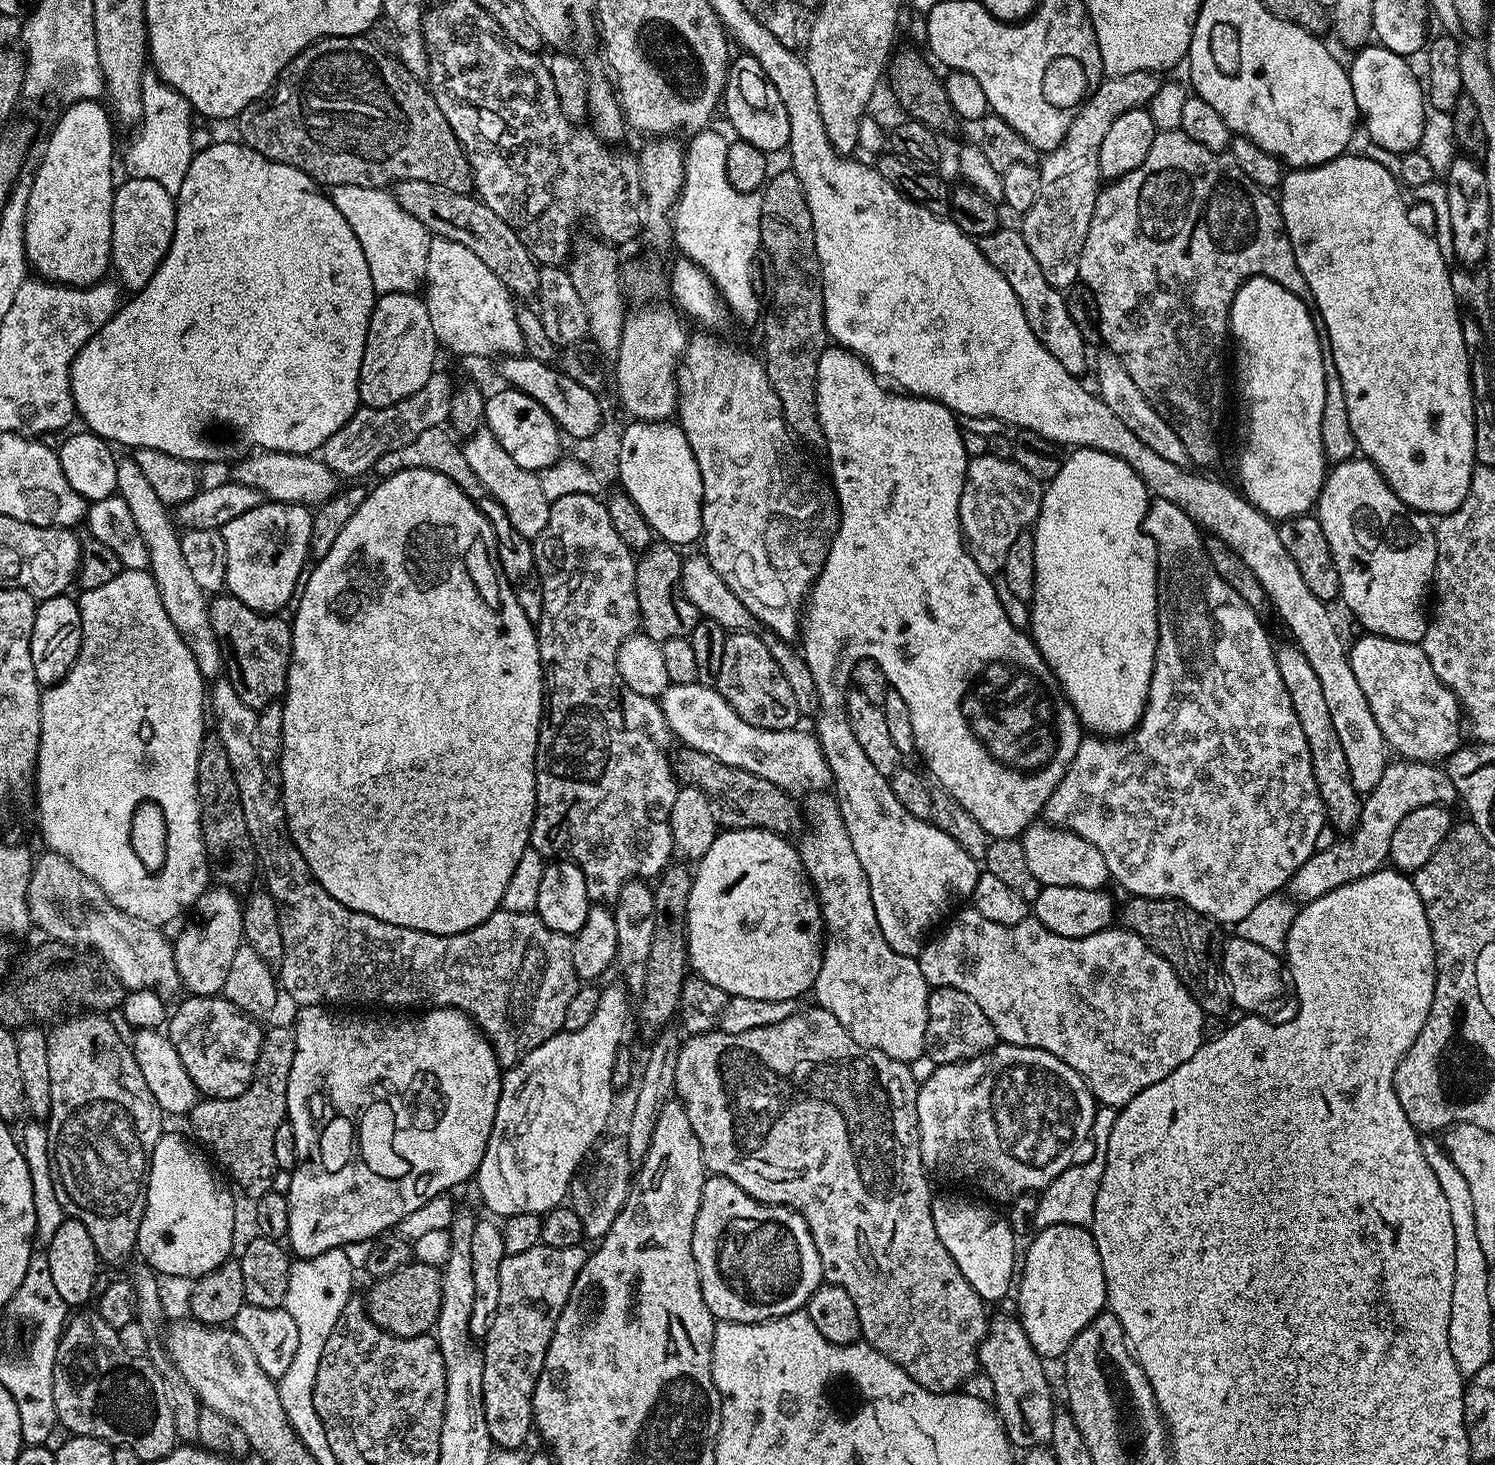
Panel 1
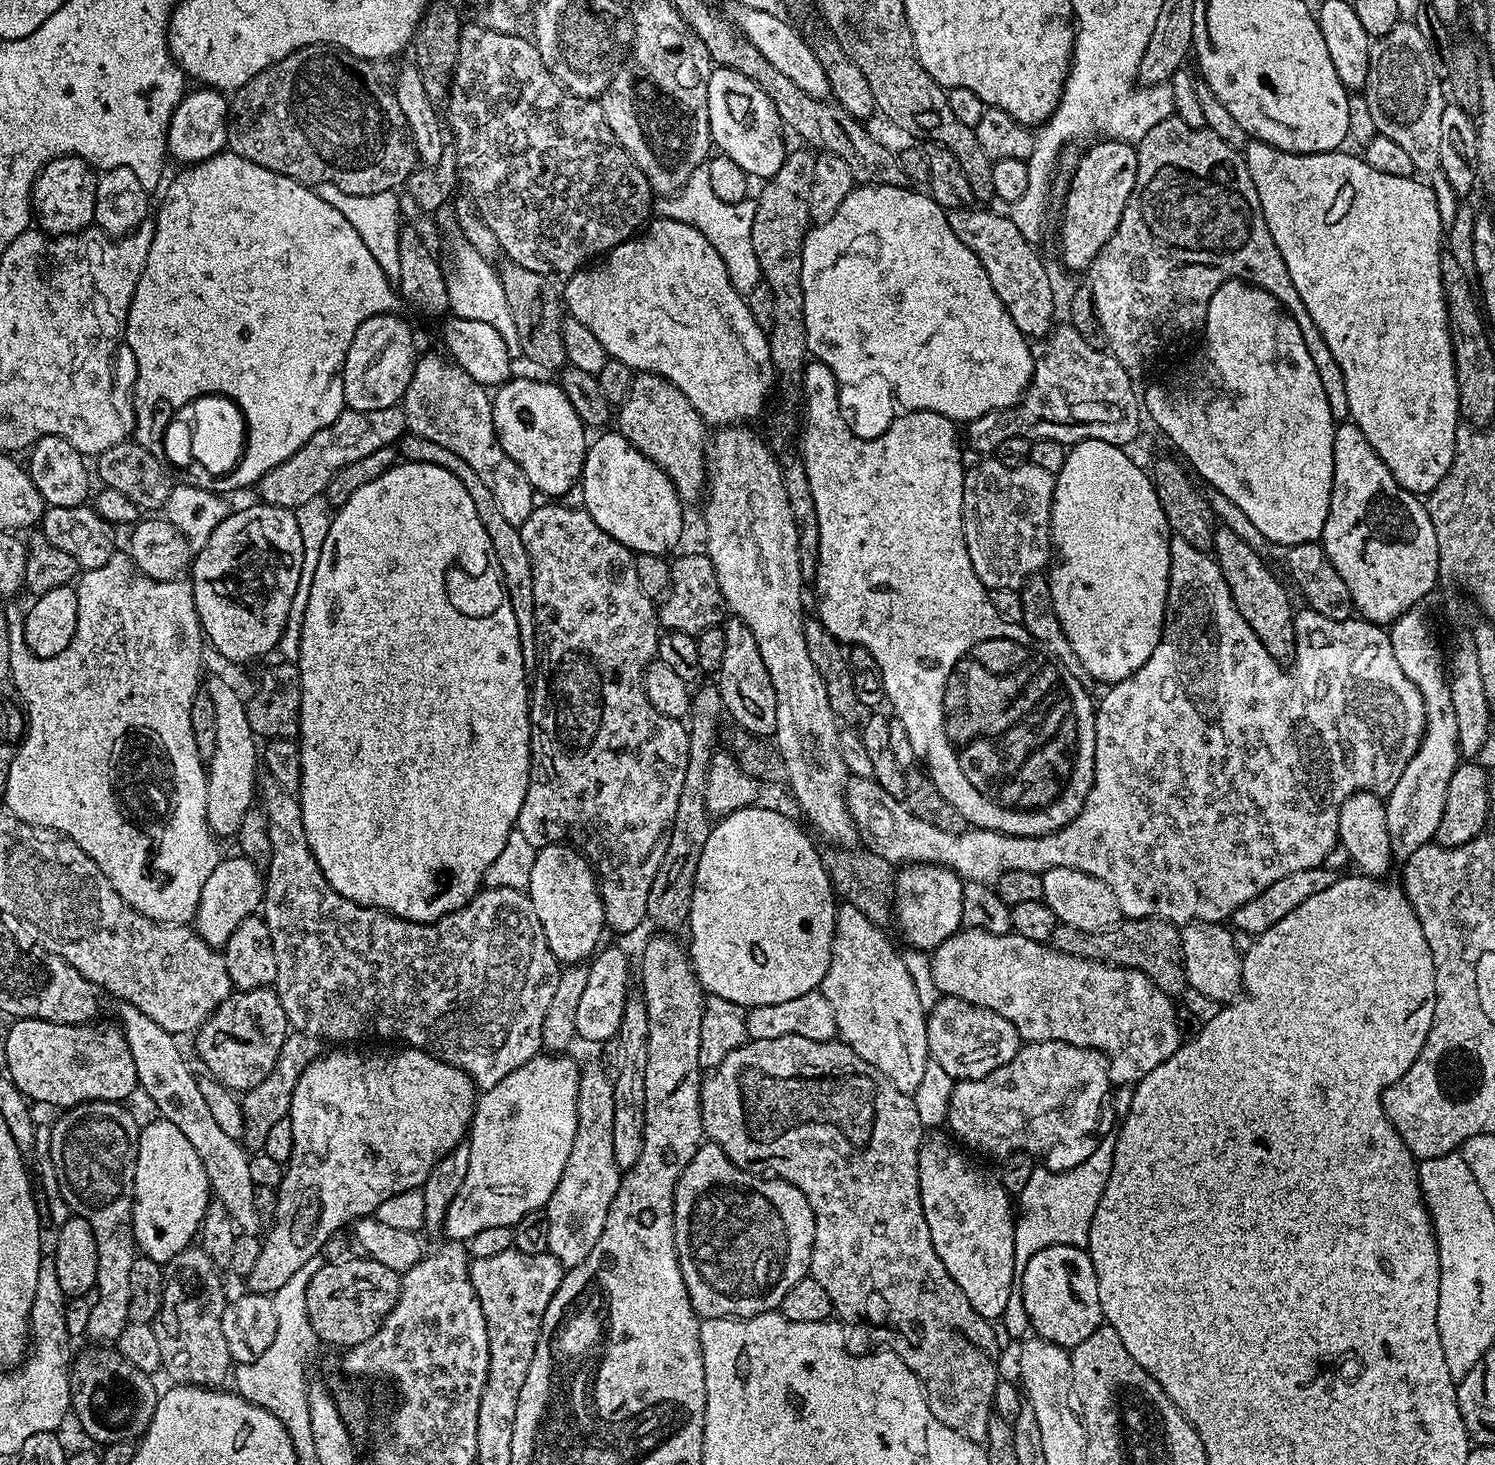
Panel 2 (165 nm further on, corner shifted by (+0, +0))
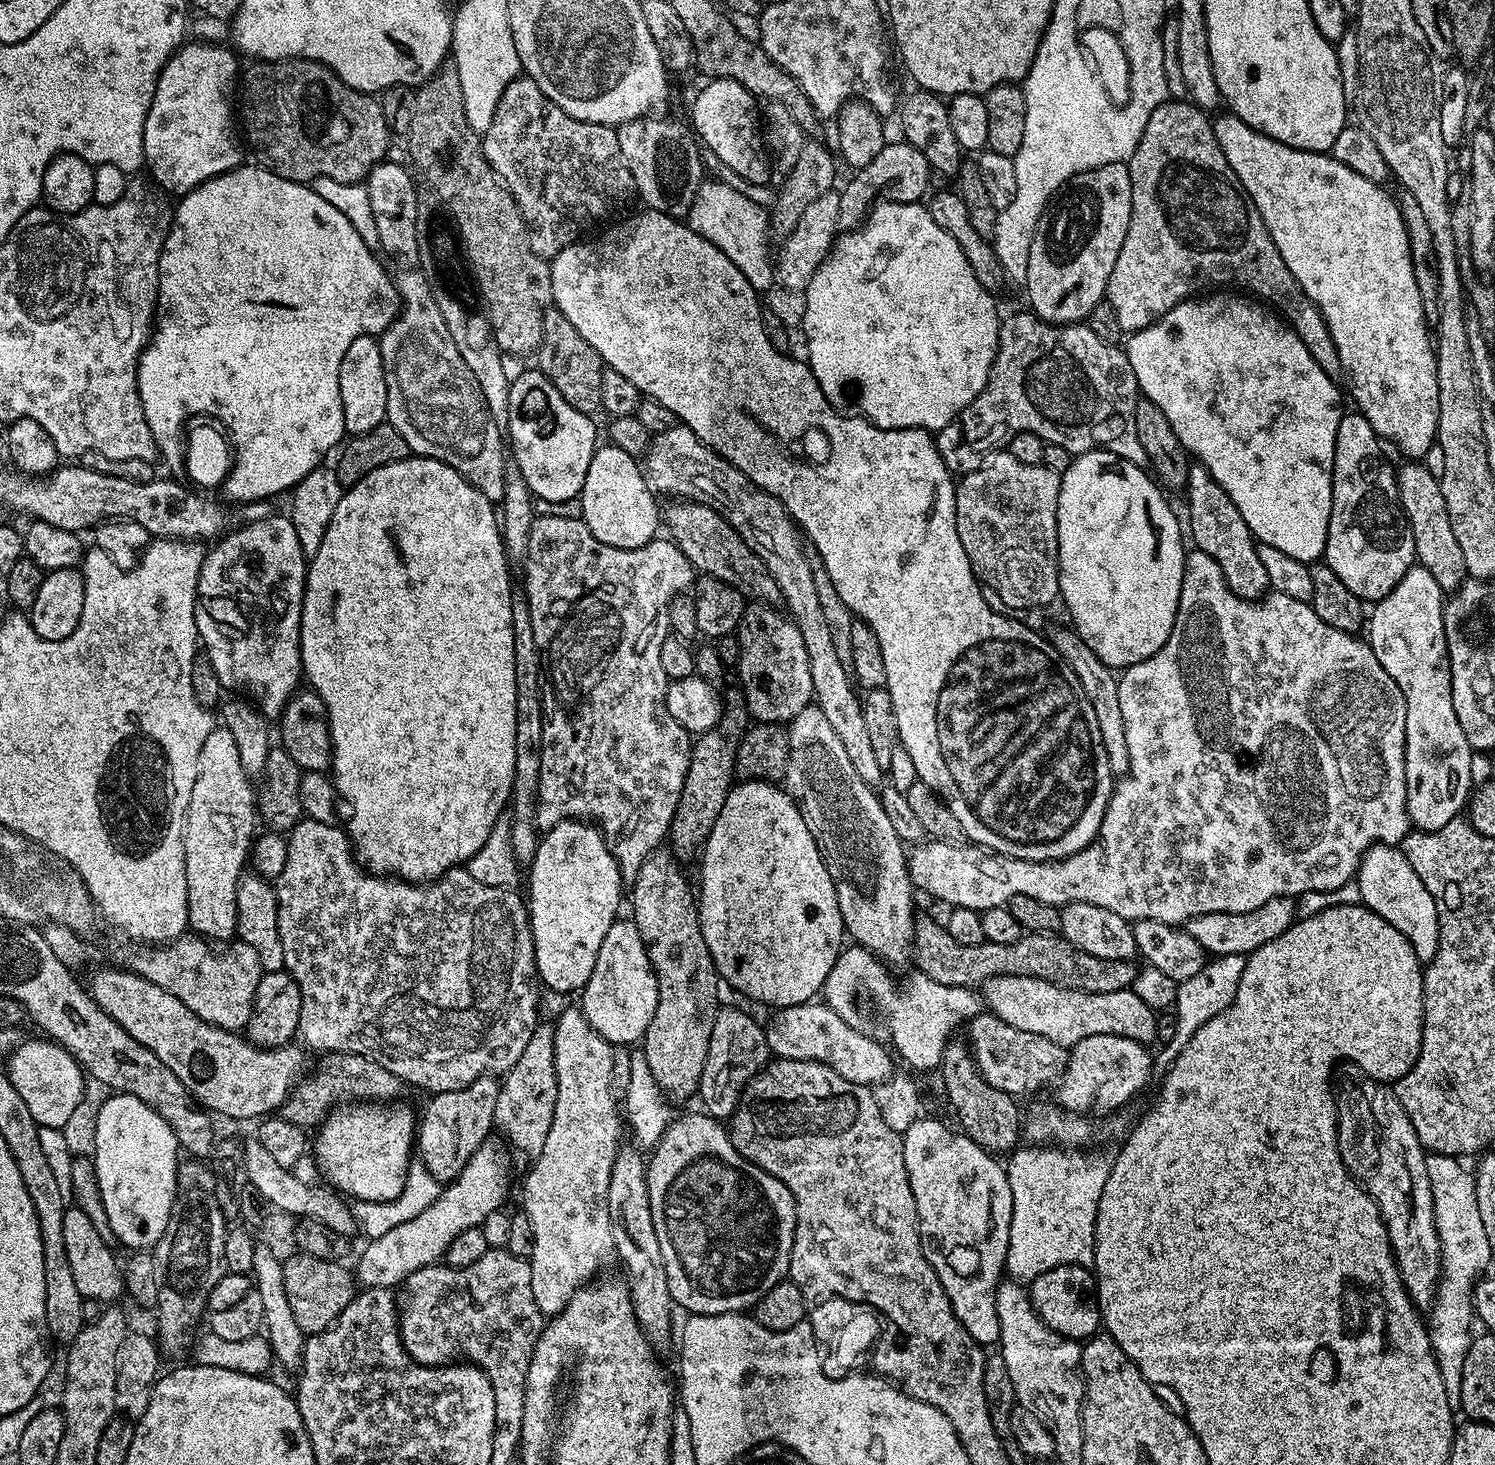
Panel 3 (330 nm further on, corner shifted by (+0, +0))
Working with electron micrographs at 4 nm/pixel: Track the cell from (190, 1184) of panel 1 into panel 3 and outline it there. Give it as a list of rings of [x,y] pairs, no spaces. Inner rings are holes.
[[[112,1094],[109,1095],[109,1100],[106,1099],[101,1103],[100,1109],[97,1112],[97,1129],[94,1130],[94,1148],[93,1152],[90,1155],[90,1161],[92,1161],[92,1168],[96,1171],[96,1188],[100,1191],[100,1204],[104,1207],[104,1220],[108,1223],[107,1231],[117,1236],[118,1239],[121,1240],[122,1243],[128,1247],[128,1250],[148,1250],[151,1249],[158,1241],[162,1238],[162,1234],[166,1230],[166,1226],[168,1225],[168,1219],[170,1218],[170,1214],[172,1213],[172,1206],[176,1203],[176,1169],[178,1167],[178,1159],[176,1160],[176,1152],[178,1153],[178,1145],[176,1142],[176,1135],[174,1134],[174,1130],[170,1130],[170,1126],[166,1123],[166,1121],[161,1118],[154,1110],[150,1110],[150,1106],[146,1106],[146,1102],[142,1102],[138,1098],[134,1098],[133,1096],[125,1096],[123,1094]]]

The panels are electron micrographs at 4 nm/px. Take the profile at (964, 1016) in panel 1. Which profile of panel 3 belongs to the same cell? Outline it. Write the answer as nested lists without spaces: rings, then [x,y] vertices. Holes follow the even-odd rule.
[[[985,1010],[980,1016],[973,1017],[967,1021],[968,1038],[966,1044],[971,1049],[972,1058],[977,1069],[981,1072],[982,1078],[991,1086],[996,1086],[998,1090],[1011,1094],[1018,1092],[1032,1092],[1035,1088],[1040,1088],[1043,1084],[1059,1081],[1065,1066],[1068,1064],[1069,1049],[1058,1042],[1050,1042],[1050,1038],[1042,1038],[1042,1034],[1030,1034],[1026,1030],[1018,1030],[1006,1022],[1002,1022],[993,1016],[991,1012]]]

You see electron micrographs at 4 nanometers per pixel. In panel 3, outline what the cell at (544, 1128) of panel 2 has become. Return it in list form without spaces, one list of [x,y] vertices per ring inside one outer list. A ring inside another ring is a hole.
[[[485,1142],[466,1162],[462,1174],[451,1184],[440,1189],[440,1196],[429,1208],[422,1210],[412,1220],[386,1230],[386,1234],[369,1239],[360,1261],[354,1267],[354,1280],[364,1288],[395,1289],[407,1276],[419,1268],[427,1268],[439,1261],[448,1249],[448,1243],[462,1230],[481,1227],[487,1216],[492,1216],[508,1196],[508,1180],[500,1165],[500,1152]]]

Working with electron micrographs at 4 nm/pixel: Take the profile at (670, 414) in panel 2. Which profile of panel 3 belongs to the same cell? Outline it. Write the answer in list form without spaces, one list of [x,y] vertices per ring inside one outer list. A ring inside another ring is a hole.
[[[679,422],[649,439],[648,451],[642,457],[642,471],[648,487],[657,493],[665,492],[672,496],[668,498],[701,504],[726,518],[726,522],[734,526],[742,542],[746,542],[746,546],[750,546],[750,550],[754,550],[756,557],[764,563],[770,578],[778,582],[783,603],[788,603],[787,611],[794,617],[795,626],[802,634],[802,642],[806,642],[806,658],[810,658],[810,682],[815,707],[826,714],[826,719],[838,734],[850,763],[854,765],[854,770],[858,770],[858,778],[862,778],[862,782],[867,784],[879,785],[882,770],[870,743],[870,733],[866,731],[866,721],[862,719],[861,697],[849,671],[838,662],[829,627],[826,626],[821,603],[818,602],[801,533],[791,516],[780,505],[780,500],[764,492],[758,485],[751,484],[742,470],[720,457],[713,448],[706,447],[692,431]]]

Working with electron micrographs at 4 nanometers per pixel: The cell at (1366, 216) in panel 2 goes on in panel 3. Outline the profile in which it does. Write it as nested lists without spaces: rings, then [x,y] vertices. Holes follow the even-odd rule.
[[[1225,114],[1217,120],[1211,121],[1212,133],[1226,162],[1230,164],[1230,170],[1234,170],[1237,180],[1245,196],[1248,197],[1253,208],[1262,218],[1278,254],[1282,254],[1282,262],[1294,274],[1298,286],[1310,298],[1310,302],[1326,318],[1326,326],[1330,330],[1330,338],[1334,338],[1334,346],[1338,346],[1338,358],[1343,375],[1348,375],[1352,383],[1352,396],[1356,399],[1355,407],[1370,422],[1370,426],[1376,431],[1381,441],[1393,444],[1404,458],[1424,458],[1428,451],[1433,451],[1436,444],[1436,427],[1438,426],[1438,380],[1436,374],[1436,350],[1433,337],[1430,335],[1429,321],[1424,319],[1424,307],[1422,298],[1418,294],[1418,282],[1414,282],[1414,270],[1412,269],[1412,251],[1408,245],[1408,231],[1404,225],[1404,215],[1400,212],[1400,205],[1395,199],[1388,197],[1387,187],[1376,184],[1370,178],[1362,178],[1348,166],[1342,166],[1331,156],[1323,152],[1300,152],[1297,148],[1286,146],[1269,136],[1263,136],[1258,130],[1246,126],[1242,118]]]

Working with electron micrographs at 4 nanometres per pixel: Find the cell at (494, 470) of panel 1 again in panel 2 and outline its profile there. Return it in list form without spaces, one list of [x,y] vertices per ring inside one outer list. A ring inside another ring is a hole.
[[[421,355],[414,366],[410,386],[406,386],[402,407],[408,423],[407,431],[430,438],[430,442],[438,442],[438,446],[446,446],[446,450],[454,450],[454,454],[458,454],[458,458],[462,458],[462,462],[486,482],[486,490],[494,494],[494,502],[498,502],[498,510],[502,510],[506,522],[519,526],[530,518],[534,489],[530,478],[526,478],[510,454],[502,450],[492,417],[492,402],[489,389],[474,382],[474,378],[470,378],[470,374],[447,355]]]

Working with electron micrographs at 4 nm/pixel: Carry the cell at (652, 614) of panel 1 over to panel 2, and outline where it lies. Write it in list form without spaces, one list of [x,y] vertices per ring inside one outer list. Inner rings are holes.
[[[703,551],[688,552],[677,560],[671,561],[672,585],[668,594],[658,604],[658,624],[669,632],[685,632],[691,636],[720,626],[726,620],[726,605],[722,598],[722,586],[718,586],[718,574],[714,574],[714,566]]]

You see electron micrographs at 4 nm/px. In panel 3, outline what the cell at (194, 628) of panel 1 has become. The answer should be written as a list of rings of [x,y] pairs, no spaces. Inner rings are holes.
[[[223,726],[213,727],[198,754],[198,774],[194,778],[194,790],[190,790],[190,802],[184,815],[183,838],[188,928],[209,942],[228,942],[236,936],[236,888],[240,885],[242,868],[244,864],[246,866],[254,843],[252,827],[255,824],[258,824],[258,809],[254,799],[254,784],[238,758],[238,746],[230,730]]]

